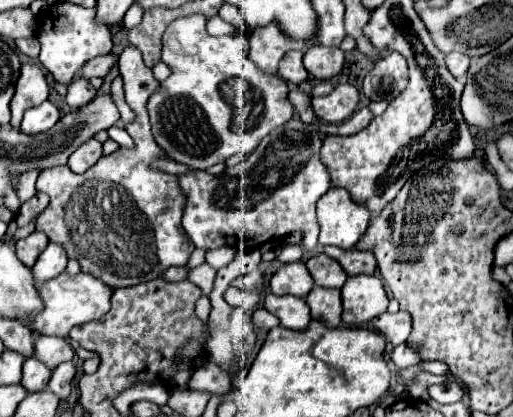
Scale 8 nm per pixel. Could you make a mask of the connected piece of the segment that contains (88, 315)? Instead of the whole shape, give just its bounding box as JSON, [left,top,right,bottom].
[32,272,112,336]

